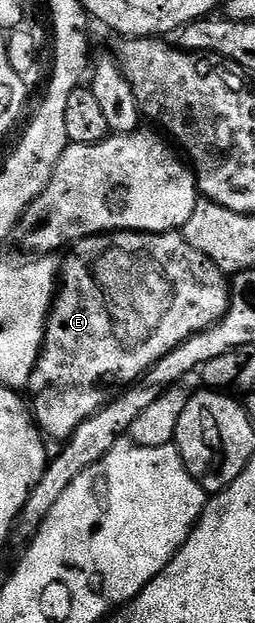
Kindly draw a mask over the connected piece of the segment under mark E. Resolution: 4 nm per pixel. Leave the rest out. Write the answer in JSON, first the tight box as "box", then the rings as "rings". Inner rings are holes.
{"box":[27,231,231,431],"rings":[[[122,231],[119,233],[111,233],[108,235],[98,235],[95,237],[85,237],[83,240],[76,242],[72,246],[73,254],[69,258],[64,258],[62,270],[59,274],[59,288],[57,296],[53,299],[53,307],[49,311],[49,322],[45,324],[45,342],[41,344],[41,354],[37,360],[37,366],[33,369],[33,374],[27,386],[28,400],[31,402],[31,412],[36,420],[37,428],[41,429],[45,426],[45,417],[38,417],[41,409],[45,409],[45,401],[53,401],[53,409],[61,409],[61,413],[57,413],[57,417],[53,417],[53,421],[57,421],[57,425],[64,426],[68,431],[72,431],[79,427],[79,423],[83,423],[91,415],[95,415],[95,411],[101,408],[101,397],[105,397],[105,389],[109,389],[109,381],[121,381],[122,372],[136,373],[146,361],[152,363],[153,357],[167,355],[175,347],[179,347],[179,343],[183,343],[191,335],[195,335],[204,329],[210,329],[213,324],[220,321],[221,317],[229,310],[229,299],[231,296],[231,288],[227,282],[226,274],[222,273],[219,267],[215,267],[215,263],[211,263],[211,259],[207,259],[207,255],[203,255],[199,251],[195,251],[195,247],[191,247],[191,243],[185,241],[184,236],[180,232],[172,233],[131,233]],[[108,253],[110,256],[110,277],[117,280],[117,311],[123,315],[123,311],[127,309],[127,305],[133,305],[135,293],[139,293],[141,281],[151,285],[159,285],[163,289],[163,283],[169,283],[169,289],[165,289],[165,293],[175,293],[171,295],[171,313],[165,317],[159,333],[153,336],[153,341],[149,341],[142,349],[125,350],[119,347],[119,329],[117,329],[117,339],[111,333],[109,327],[109,319],[103,311],[103,303],[101,297],[88,275],[89,264],[93,257]]]}

